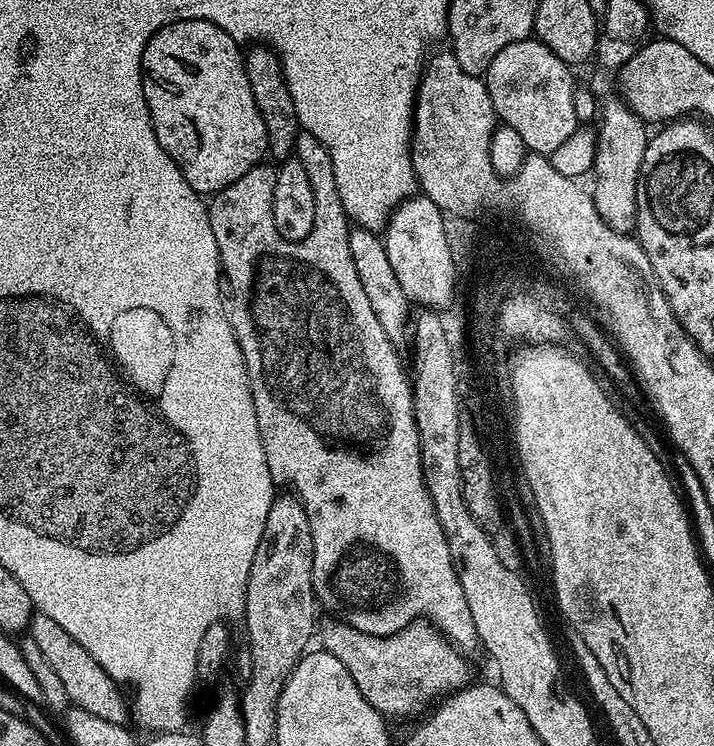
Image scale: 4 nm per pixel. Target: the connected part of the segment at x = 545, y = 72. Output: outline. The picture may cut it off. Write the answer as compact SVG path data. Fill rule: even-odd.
M535 38L506 46L490 62L486 73L490 102L497 117L518 132L529 153L551 154L578 129L574 114L578 84L572 81L572 72L554 50Z

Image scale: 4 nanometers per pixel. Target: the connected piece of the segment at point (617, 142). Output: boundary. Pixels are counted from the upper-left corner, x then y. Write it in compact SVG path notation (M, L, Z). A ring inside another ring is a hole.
M619 95L608 96L598 108L598 121L600 120L600 130L596 135L596 161L594 167L594 177L596 185L591 185L590 191L592 201L598 210L598 214L604 222L619 232L631 233L636 226L636 187L640 177L640 167L642 158L646 154L646 146L650 139L650 132L647 132L646 124L635 115L624 103Z

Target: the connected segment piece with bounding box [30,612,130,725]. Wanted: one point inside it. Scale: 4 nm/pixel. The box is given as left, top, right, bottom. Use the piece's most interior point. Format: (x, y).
(87, 685)

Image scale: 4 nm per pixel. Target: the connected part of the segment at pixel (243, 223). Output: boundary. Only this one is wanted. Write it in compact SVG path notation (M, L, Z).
M301 130L296 136L294 156L302 162L302 166L306 166L306 175L314 189L314 226L305 232L300 240L283 240L278 230L274 230L272 199L276 168L271 163L264 162L252 167L238 178L237 182L232 182L230 186L215 193L208 204L208 217L215 241L218 243L221 271L227 287L228 284L230 286L232 296L231 300L229 294L229 320L238 346L242 350L248 385L254 398L258 430L266 454L266 466L277 485L289 484L292 487L289 489L300 499L300 505L304 507L306 518L310 522L312 589L317 605L323 611L325 608L328 614L335 614L342 618L345 624L367 636L392 636L402 631L407 624L423 618L427 623L439 628L451 644L461 650L469 650L468 648L477 647L478 644L474 618L470 618L470 605L466 603L466 594L462 594L462 582L458 582L458 574L450 558L450 546L446 546L446 534L442 534L442 526L438 526L438 514L434 514L434 502L426 490L424 467L420 457L420 435L412 401L412 382L406 371L405 361L404 364L400 361L400 356L396 353L397 345L388 337L386 330L382 330L382 322L378 322L374 315L374 309L362 291L362 281L354 271L354 258L350 258L348 237L350 221L342 206L342 198L338 198L338 182L334 182L334 162L330 162L330 154L322 146L322 142L314 138L314 134Z

